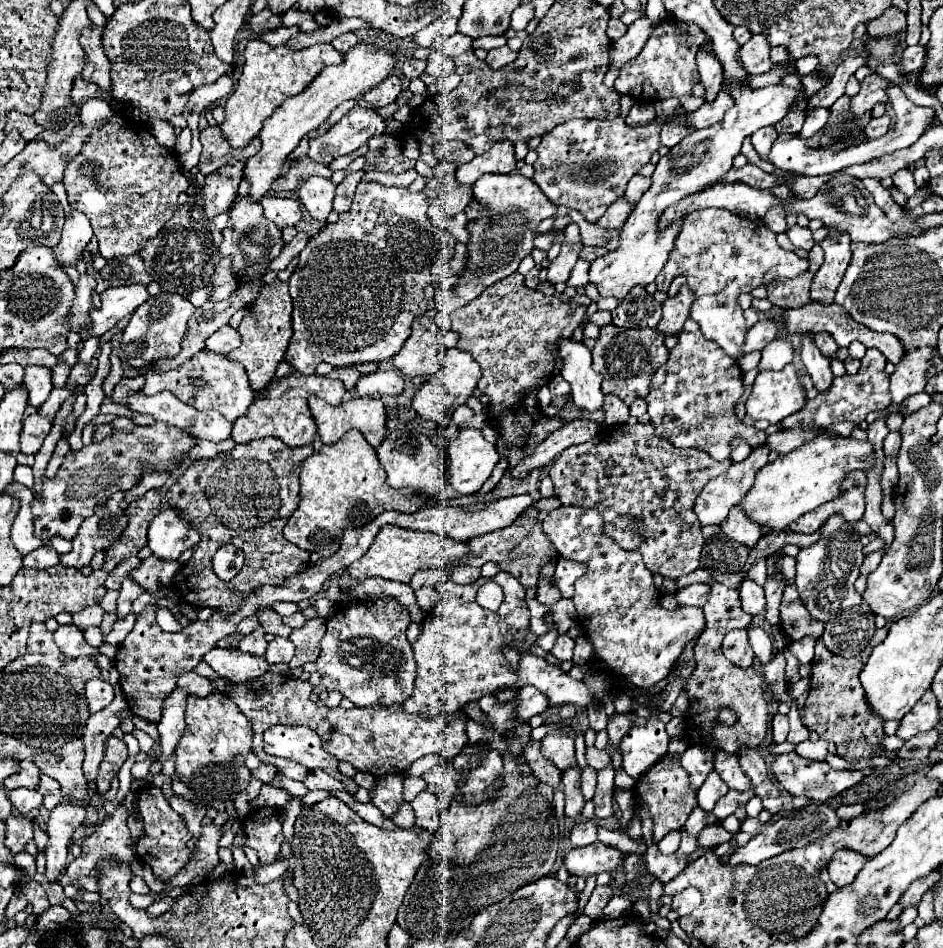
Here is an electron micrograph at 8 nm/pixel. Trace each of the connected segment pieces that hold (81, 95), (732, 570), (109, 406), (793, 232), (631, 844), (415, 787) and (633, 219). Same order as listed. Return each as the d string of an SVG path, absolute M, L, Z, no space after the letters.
M78 77L78 79L74 81L74 87L72 87L72 101L74 101L74 103L80 103L80 101L90 99L90 97L96 97L96 95L98 95L98 89L96 89L94 83L84 81L82 77Z
M718 533L706 537L700 555L700 567L706 569L712 579L724 583L726 587L738 589L738 585L744 581L744 563L748 553L750 549L742 543L736 543L724 533Z
M104 397L104 403L100 407L100 413L108 413L108 415L126 415L126 417L134 417L134 411L126 405L118 405L114 403L110 397Z
M794 225L792 229L786 231L788 239L792 241L794 247L800 247L804 251L810 251L814 247L814 239L812 239L812 231L808 227L800 227L800 225Z
M600 826L598 827L597 840L610 844L624 853L638 853L638 851L644 853L644 849L646 849L642 839L633 840L625 833L610 831Z
M404 775L404 801L412 801L420 791L424 791L424 779Z
M732 85L734 105L726 111L724 119L712 125L710 129L694 131L692 135L684 137L678 145L674 145L668 155L660 157L652 175L652 185L642 195L632 215L626 219L624 227L620 229L618 247L608 251L604 257L598 257L590 265L590 281L598 287L598 293L602 297L622 299L630 293L634 285L646 287L656 279L656 275L662 271L664 263L668 261L668 255L684 223L684 217L680 217L676 219L676 223L670 223L668 227L660 229L658 227L660 215L670 205L678 203L682 197L702 191L712 183L716 183L718 179L722 179L732 169L732 159L740 153L744 137L752 135L760 127L776 125L786 115L786 109L796 101L796 95L798 91L786 85L770 85L754 91Z

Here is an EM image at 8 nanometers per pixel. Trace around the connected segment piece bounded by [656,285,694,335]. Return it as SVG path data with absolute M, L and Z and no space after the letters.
M682 285L674 297L668 297L662 303L662 319L656 325L656 329L662 331L664 335L680 333L684 321L688 319L688 311L690 311L692 301L694 301L694 295L690 293L688 285Z

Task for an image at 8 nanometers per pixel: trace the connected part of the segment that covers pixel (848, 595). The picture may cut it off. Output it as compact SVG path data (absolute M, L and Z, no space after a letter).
M832 515L822 525L822 539L818 543L800 549L796 557L796 587L800 593L800 601L806 605L814 619L828 623L840 609L862 603L862 597L854 591L854 581L858 579L858 567L862 559L864 553L860 533L856 533L852 525L846 523L840 515Z

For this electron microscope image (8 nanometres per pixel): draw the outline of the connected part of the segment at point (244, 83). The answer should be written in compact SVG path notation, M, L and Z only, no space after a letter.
M262 39L248 41L244 49L244 69L242 77L238 79L238 85L234 93L228 97L224 111L226 119L220 125L224 137L234 149L240 149L248 145L262 129L264 119L268 119L276 107L282 105L284 99L298 95L312 83L312 79L328 65L336 65L342 61L342 53L338 53L330 43L318 43L306 49L292 49L290 45L278 45L270 47Z

